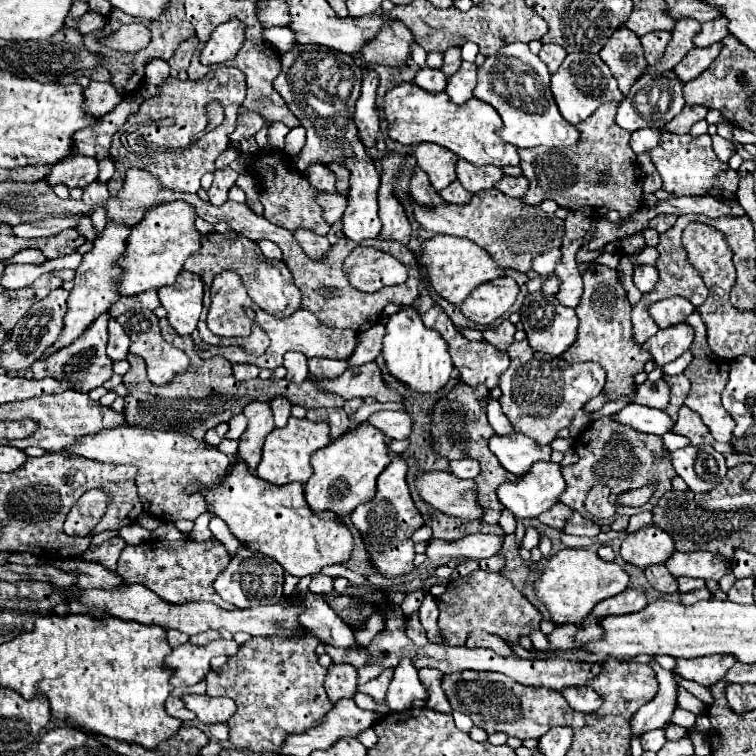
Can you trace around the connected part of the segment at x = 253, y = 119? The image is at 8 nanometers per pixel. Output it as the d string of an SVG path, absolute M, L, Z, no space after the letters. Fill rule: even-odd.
M242 109L238 111L238 123L236 123L236 129L234 133L230 133L230 141L232 143L240 143L242 139L248 139L248 137L254 137L264 125L264 119L260 117L260 113L244 113Z

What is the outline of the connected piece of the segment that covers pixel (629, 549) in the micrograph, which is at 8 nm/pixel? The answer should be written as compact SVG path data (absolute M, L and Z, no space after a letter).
M654 525L626 535L620 547L622 559L640 569L664 563L672 553L674 553L672 537L662 529L656 529Z

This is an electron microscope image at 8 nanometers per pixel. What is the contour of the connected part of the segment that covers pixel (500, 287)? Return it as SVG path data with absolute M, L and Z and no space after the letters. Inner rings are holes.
M498 277L478 285L460 305L464 317L478 325L490 325L502 317L516 301L518 285L512 277Z

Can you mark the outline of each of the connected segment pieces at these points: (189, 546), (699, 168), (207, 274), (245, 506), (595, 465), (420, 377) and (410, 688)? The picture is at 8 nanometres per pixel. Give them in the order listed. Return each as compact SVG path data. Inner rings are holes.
M144 541L140 545L128 545L120 559L118 569L126 583L142 583L148 589L152 589L160 599L182 605L195 601L212 602L223 609L234 609L235 607L220 598L214 591L213 582L219 573L228 567L228 553L224 545L216 545L212 549L206 549L204 543L198 541Z
M664 133L664 141L650 151L652 163L662 177L662 189L674 197L692 197L692 195L714 195L716 199L736 201L738 191L738 173L730 169L728 163L720 163L710 135L700 135L692 139L690 135L672 135Z
M228 229L226 233L200 235L200 249L196 251L196 255L188 257L188 261L184 263L184 269L200 275L202 281L204 281L204 309L202 309L202 315L206 315L206 311L210 307L210 285L212 285L212 279L222 269L232 269L232 271L240 273L242 281L244 281L244 285L248 289L250 299L260 309L264 309L266 313L272 313L274 317L288 317L290 313L300 309L300 303L302 303L300 291L296 289L296 285L292 281L292 273L286 267L286 263L284 261L270 261L270 259L266 259L262 255L260 247L254 241L244 239L242 235L238 235L232 229Z
M236 457L234 467L220 477L216 485L208 489L196 481L188 485L188 493L202 493L208 513L222 519L242 545L276 559L288 575L316 575L326 565L350 559L354 539L342 521L338 521L332 513L314 515L306 505L304 487L300 483L276 487L252 475L240 457Z
M602 417L596 423L588 425L578 435L578 439L574 441L574 449L576 449L580 461L574 463L574 465L562 467L566 489L560 495L560 503L576 509L586 519L594 519L598 525L610 525L614 517L598 519L598 517L592 517L592 513L586 511L584 499L586 499L590 487L596 485L596 483L608 485L612 489L612 499L616 499L624 491L640 489L640 487L646 487L646 485L654 485L656 491L652 493L650 501L644 507L634 509L634 507L622 507L622 505L616 503L616 507L618 507L616 515L636 515L636 513L642 513L642 511L652 511L654 505L656 505L656 499L658 499L656 495L664 495L668 489L672 489L670 481L672 481L672 477L676 477L676 471L672 467L670 453L664 449L662 439L658 435L640 433L640 431L630 429L630 427L614 423L610 417Z
M410 307L388 317L382 355L384 355L388 373L416 393L434 395L440 389L444 389L452 377L454 365L448 353L448 345L444 343L438 331L424 327L416 309L410 309Z
M404 659L400 661L400 665L394 667L394 677L386 693L386 703L390 711L400 713L404 709L410 709L412 701L416 699L428 701L428 693L418 679L418 669L412 665L412 661Z

